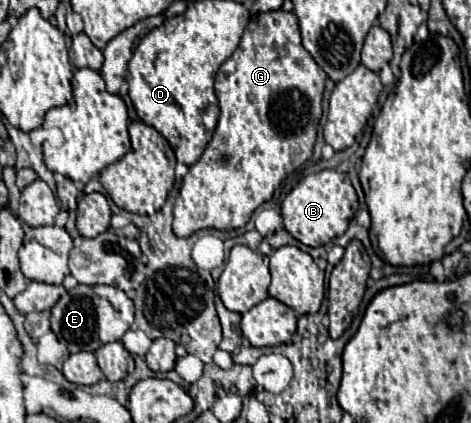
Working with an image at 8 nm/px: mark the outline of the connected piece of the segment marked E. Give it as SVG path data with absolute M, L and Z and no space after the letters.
M77 284L69 296L61 298L51 310L51 328L69 348L69 352L89 350L95 352L101 344L117 342L133 324L133 302L115 286L85 286Z

